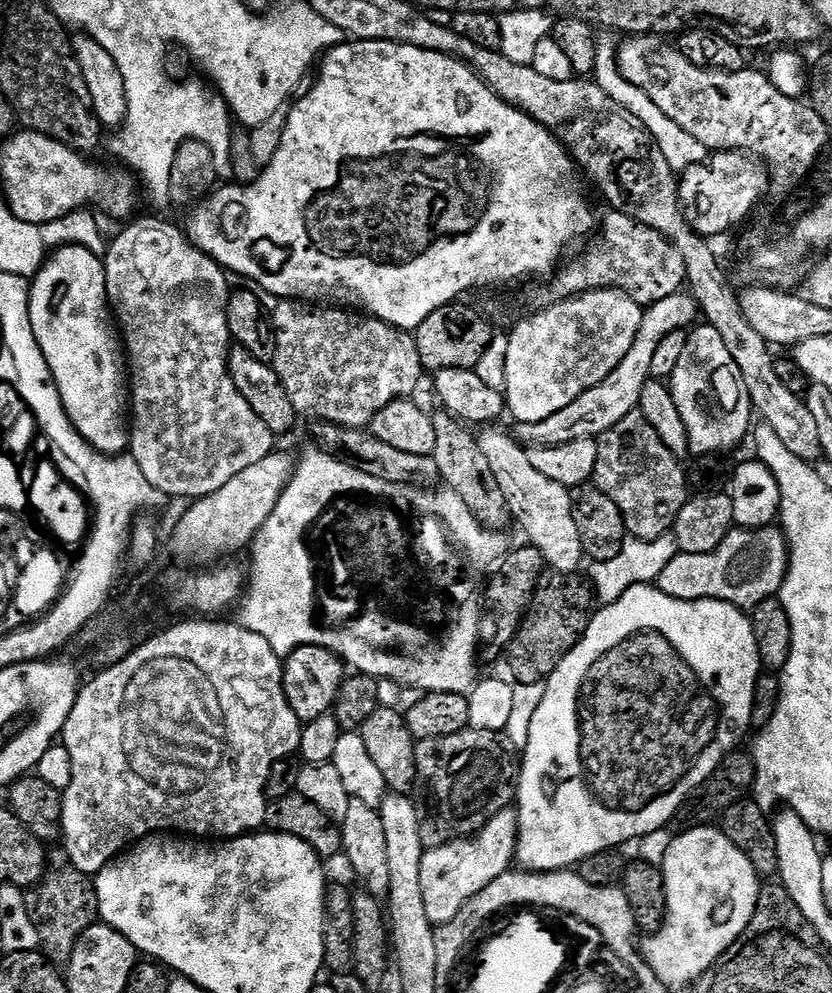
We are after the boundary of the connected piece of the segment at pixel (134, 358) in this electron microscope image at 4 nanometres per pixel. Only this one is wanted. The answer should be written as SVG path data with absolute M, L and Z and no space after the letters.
M144 216L141 220L133 219L129 228L124 228L116 236L116 241L109 243L106 255L103 257L106 270L106 286L108 287L108 302L114 309L115 319L118 321L119 331L122 333L122 347L126 353L126 368L130 373L130 454L138 462L142 474L146 474L146 482L163 492L165 497L188 496L199 498L214 494L214 490L222 490L230 478L242 474L254 462L262 462L274 450L274 437L270 430L266 430L266 422L250 410L250 402L238 394L238 386L234 386L232 376L228 372L228 354L233 343L228 329L228 288L229 277L225 269L216 261L210 259L204 252L199 252L191 240L188 239L183 227L175 228L168 220L159 220L156 216Z

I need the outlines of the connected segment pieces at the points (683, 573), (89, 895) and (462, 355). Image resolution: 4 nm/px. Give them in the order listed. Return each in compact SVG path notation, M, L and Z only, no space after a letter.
M733 527L712 552L676 555L662 570L658 586L667 596L679 600L721 600L751 610L779 593L788 573L788 561L788 540L779 527Z
M49 867L44 879L36 887L24 892L30 921L34 922L34 927L38 930L39 951L56 966L67 965L68 959L74 954L78 938L82 938L91 924L97 923L100 914L93 877L74 867L63 867Z
M453 302L434 310L422 322L422 326L414 329L418 358L429 373L455 368L471 368L478 366L482 354L486 354L486 346L490 346L494 335L493 325L483 311L471 308L465 302Z

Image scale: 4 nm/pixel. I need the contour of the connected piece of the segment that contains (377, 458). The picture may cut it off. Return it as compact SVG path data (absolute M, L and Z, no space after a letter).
M317 420L311 425L312 440L319 451L325 452L330 458L342 462L346 466L354 466L354 470L362 470L362 474L370 474L374 478L382 478L391 484L423 485L423 480L436 480L440 475L438 466L431 456L405 454L374 438L374 434L362 428L347 428L341 424L331 424L325 420Z

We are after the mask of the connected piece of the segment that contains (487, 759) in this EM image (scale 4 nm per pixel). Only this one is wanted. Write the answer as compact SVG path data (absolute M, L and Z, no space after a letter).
M463 728L458 734L446 734L446 738L421 740L416 745L416 782L414 811L420 817L421 841L425 849L437 848L451 840L463 840L472 836L504 808L513 803L518 779L518 760L508 753L504 732Z

